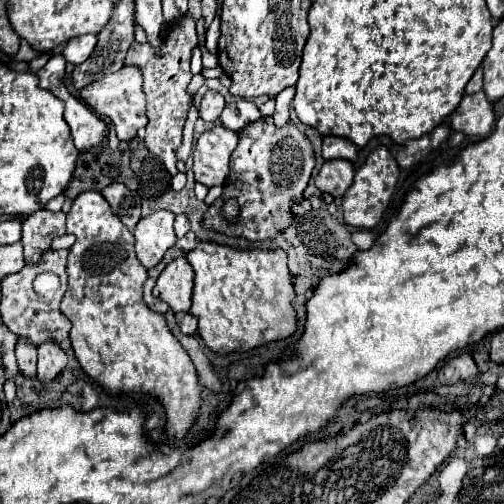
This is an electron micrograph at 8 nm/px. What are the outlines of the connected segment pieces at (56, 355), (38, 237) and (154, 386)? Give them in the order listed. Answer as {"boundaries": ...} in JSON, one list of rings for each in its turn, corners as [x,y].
{"boundaries":[[[[47,341],[43,347],[39,347],[37,377],[41,383],[53,381],[65,367],[67,367],[67,355],[63,349],[55,345],[55,341]]],[[[37,211],[35,215],[23,221],[21,243],[25,247],[25,263],[33,265],[45,249],[51,247],[51,241],[59,235],[65,235],[65,213],[57,211]]],[[[85,191],[73,201],[71,211],[67,213],[67,233],[73,233],[77,241],[69,253],[69,287],[59,309],[71,321],[71,345],[81,369],[93,377],[109,395],[139,391],[155,397],[165,409],[167,437],[183,439],[197,421],[201,385],[191,357],[175,339],[175,335],[171,335],[165,317],[151,311],[143,301],[143,283],[147,281],[147,271],[135,257],[133,233],[113,215],[109,203],[99,191]]]]}

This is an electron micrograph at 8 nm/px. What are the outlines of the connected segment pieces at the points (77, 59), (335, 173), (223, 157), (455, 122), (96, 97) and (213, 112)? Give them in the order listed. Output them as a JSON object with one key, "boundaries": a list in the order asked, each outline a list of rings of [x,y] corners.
{"boundaries":[[[[83,35],[83,37],[69,39],[61,55],[65,57],[65,61],[69,61],[73,65],[79,65],[91,55],[95,43],[97,43],[97,35]]],[[[345,159],[325,161],[315,177],[315,185],[323,193],[331,193],[333,197],[343,197],[343,193],[353,183],[353,165]]],[[[213,127],[205,131],[195,145],[193,151],[193,171],[195,181],[213,187],[223,185],[229,173],[229,157],[237,147],[239,135],[225,127]]],[[[483,91],[465,95],[459,107],[449,117],[451,131],[461,131],[465,135],[475,137],[487,137],[493,129],[493,123],[493,105],[487,101]]],[[[123,65],[119,71],[97,79],[95,83],[83,87],[79,91],[81,101],[85,101],[97,115],[105,115],[113,121],[115,133],[119,141],[131,141],[137,137],[137,131],[147,125],[147,115],[145,115],[145,93],[143,93],[143,75],[137,67]]],[[[207,91],[205,97],[201,99],[201,105],[199,105],[199,117],[207,123],[213,123],[215,119],[219,119],[223,107],[225,107],[223,95],[219,95],[217,91]]]]}

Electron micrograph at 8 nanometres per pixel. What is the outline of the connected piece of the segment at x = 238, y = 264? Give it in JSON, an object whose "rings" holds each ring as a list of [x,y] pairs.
{"rings":[[[209,241],[197,243],[193,251],[185,255],[195,271],[195,287],[193,287],[193,305],[191,315],[199,321],[199,335],[205,345],[221,355],[233,351],[249,351],[253,347],[261,347],[271,341],[287,339],[297,329],[297,315],[293,309],[293,283],[287,267],[287,255],[283,249],[277,251],[237,251],[231,247],[215,245]]]}

